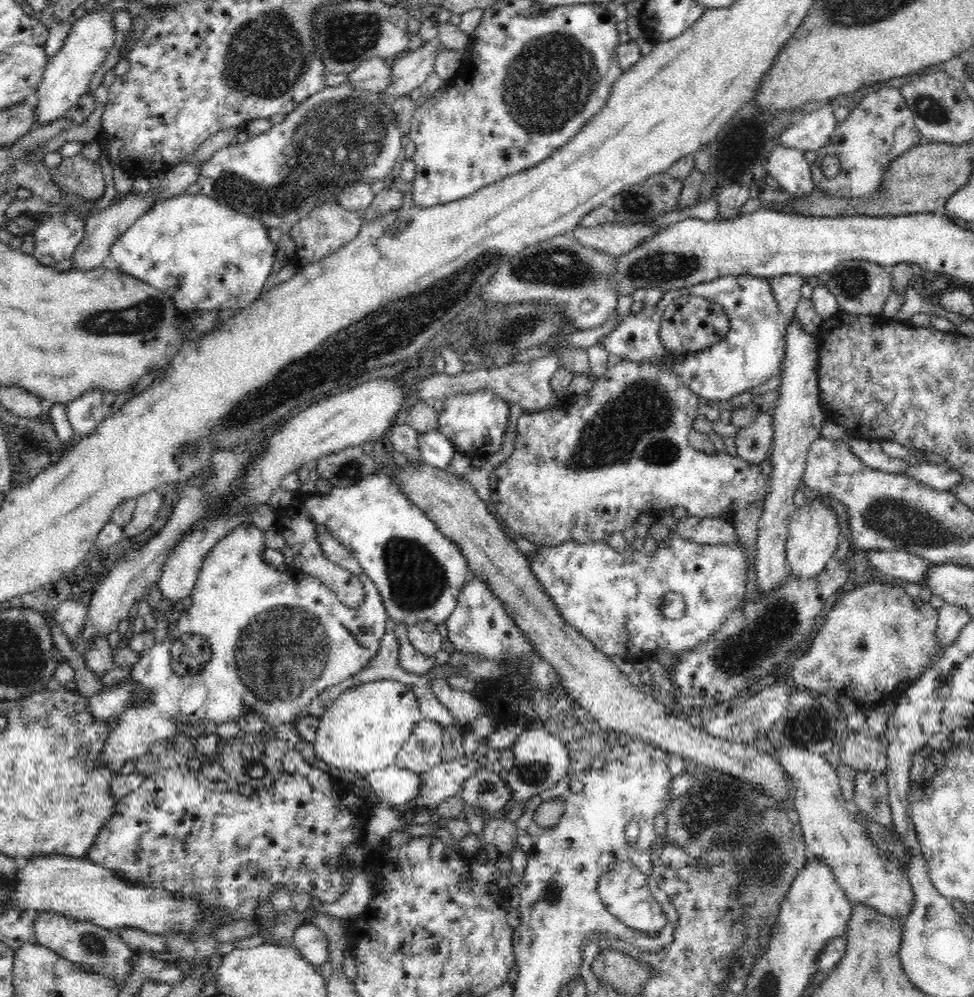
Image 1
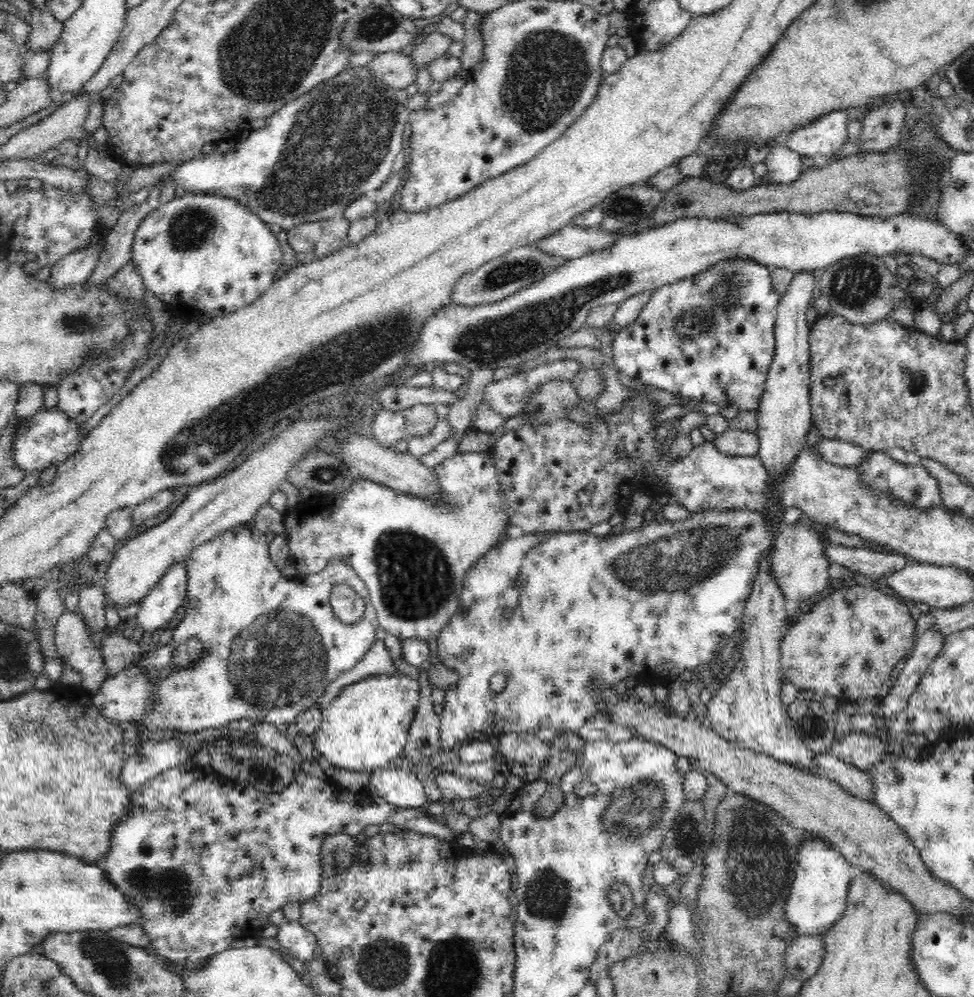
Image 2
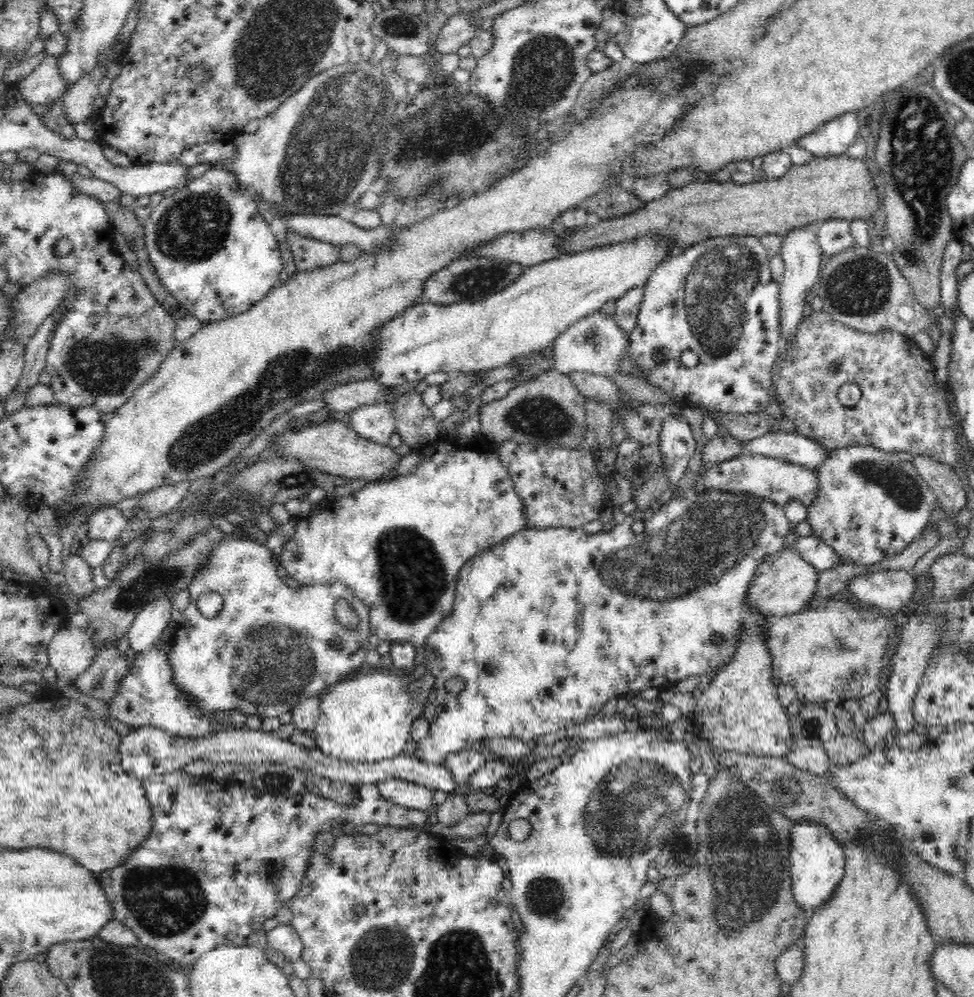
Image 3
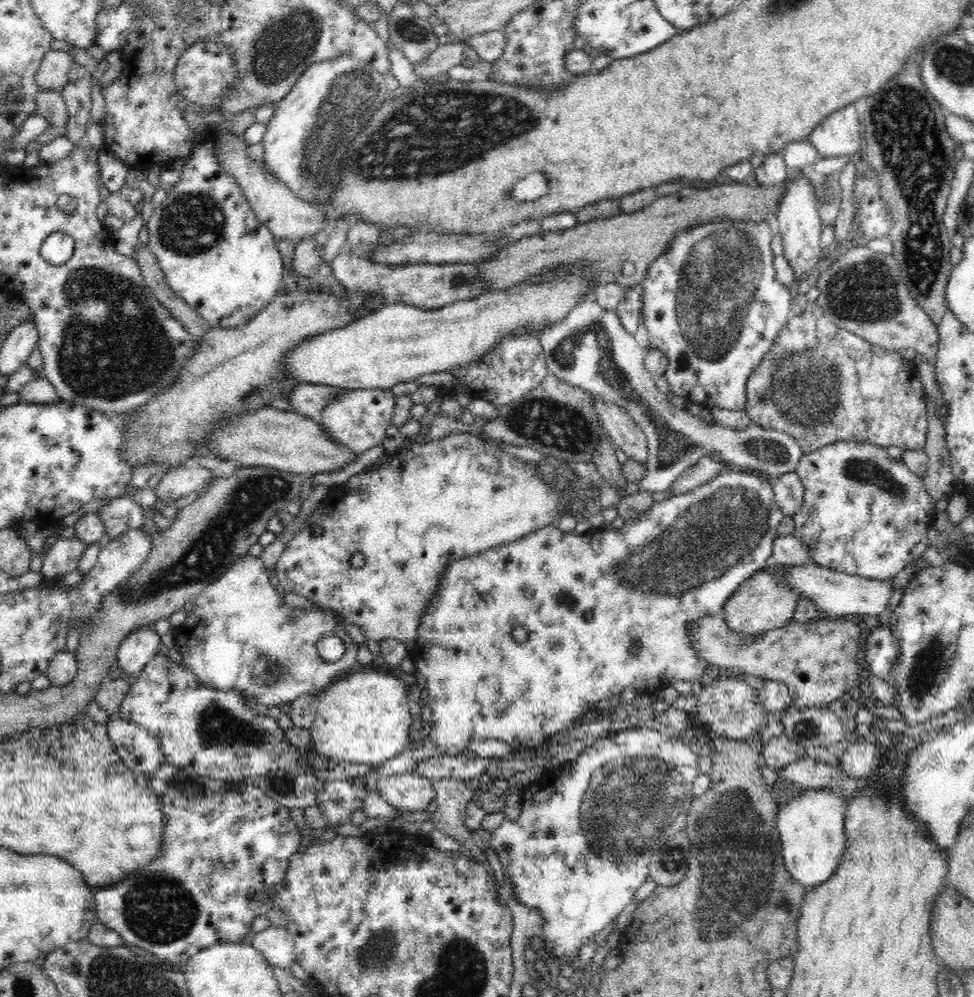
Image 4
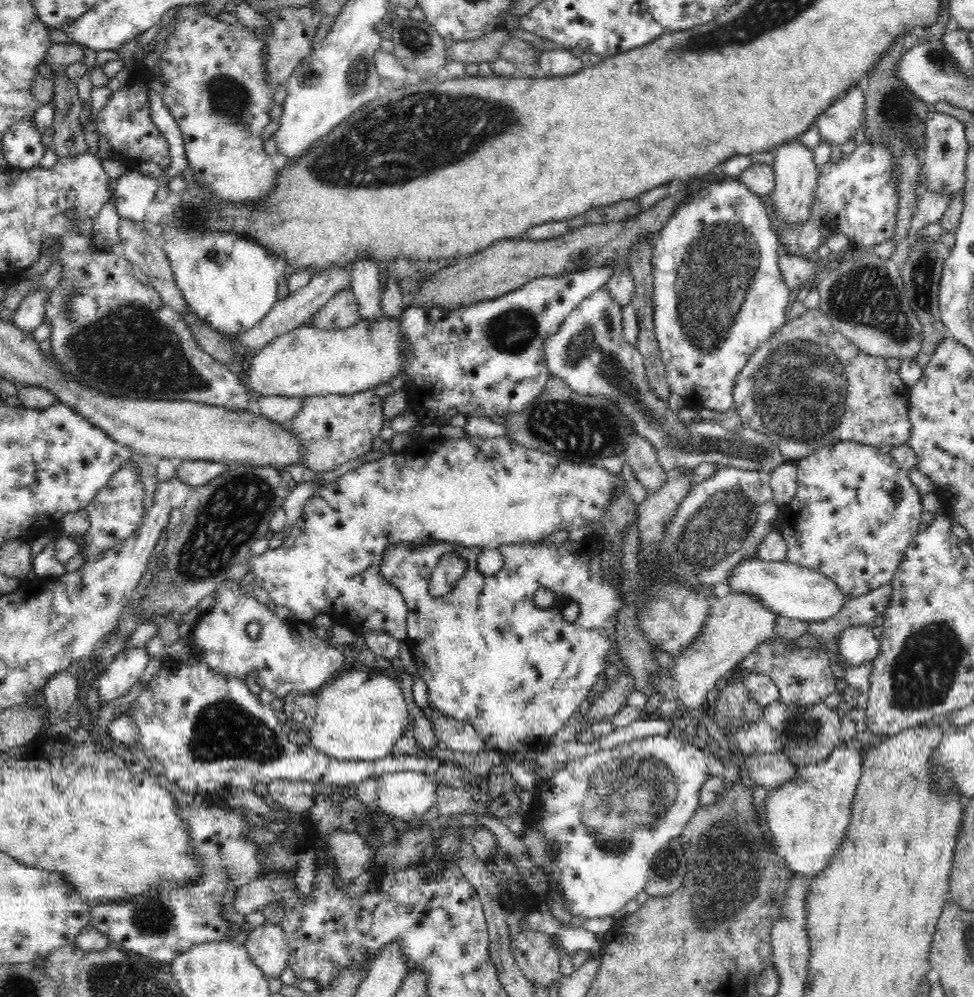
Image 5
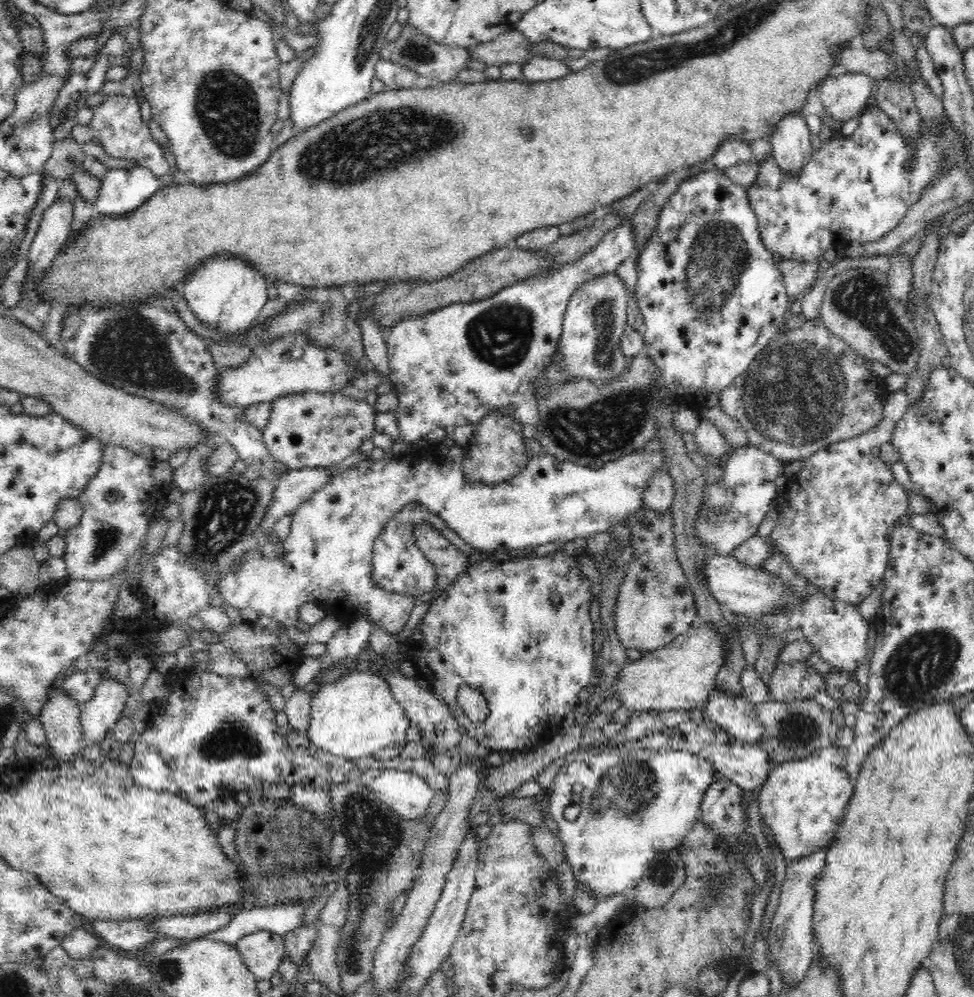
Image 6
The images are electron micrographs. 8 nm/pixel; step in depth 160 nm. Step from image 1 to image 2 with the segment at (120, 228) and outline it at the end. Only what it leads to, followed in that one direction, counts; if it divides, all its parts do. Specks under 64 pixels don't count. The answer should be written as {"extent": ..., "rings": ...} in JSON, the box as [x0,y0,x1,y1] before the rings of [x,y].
{"extent":[47,225,110,290],"rings":[[[102,225],[96,232],[97,236],[86,249],[68,254],[58,262],[51,264],[50,274],[52,276],[47,282],[54,290],[82,285],[92,276],[92,272],[96,270],[100,262],[100,254],[104,252],[108,230],[110,230],[108,225]]]}

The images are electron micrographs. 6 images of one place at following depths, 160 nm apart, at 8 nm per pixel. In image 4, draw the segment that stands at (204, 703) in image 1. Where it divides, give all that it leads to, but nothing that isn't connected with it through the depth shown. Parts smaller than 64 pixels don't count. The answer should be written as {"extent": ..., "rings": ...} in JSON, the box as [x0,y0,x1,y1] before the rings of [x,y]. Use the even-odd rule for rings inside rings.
{"extent":[175,554,357,707],"rings":[[[248,554],[232,560],[232,564],[212,584],[204,588],[194,599],[195,607],[188,613],[185,623],[175,631],[175,656],[184,667],[210,687],[219,691],[240,691],[249,703],[280,707],[304,695],[320,695],[330,686],[336,676],[344,676],[346,670],[357,661],[357,645],[344,631],[338,612],[323,610],[314,603],[312,609],[302,610],[289,607],[278,595],[270,580],[270,573],[262,560]],[[324,636],[340,636],[345,640],[344,656],[336,662],[329,662],[320,656],[316,642]]]}

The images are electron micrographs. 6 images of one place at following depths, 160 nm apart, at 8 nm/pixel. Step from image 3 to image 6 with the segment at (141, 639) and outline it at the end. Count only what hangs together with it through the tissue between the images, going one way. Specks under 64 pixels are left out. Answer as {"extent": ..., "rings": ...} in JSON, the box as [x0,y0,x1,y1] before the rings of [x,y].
{"extent":[80,671,128,746],"rings":[[[104,671],[102,682],[96,688],[92,700],[88,700],[80,713],[83,746],[102,743],[110,729],[122,718],[128,693],[126,686]]]}

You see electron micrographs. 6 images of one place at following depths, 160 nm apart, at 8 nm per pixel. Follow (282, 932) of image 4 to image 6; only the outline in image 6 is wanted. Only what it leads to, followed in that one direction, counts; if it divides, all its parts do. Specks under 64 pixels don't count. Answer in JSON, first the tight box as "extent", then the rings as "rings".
{"extent":[235,930,286,981],"rings":[[[267,930],[243,936],[235,947],[258,981],[270,980],[286,952],[285,938]]]}

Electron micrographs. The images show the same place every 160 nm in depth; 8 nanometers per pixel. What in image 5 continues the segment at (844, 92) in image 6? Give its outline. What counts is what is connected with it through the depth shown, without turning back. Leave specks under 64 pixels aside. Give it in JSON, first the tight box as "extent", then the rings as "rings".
{"extent":[815,85,865,146],"rings":[[[859,85],[851,86],[819,114],[815,125],[822,141],[838,146],[853,139],[864,118],[865,96]]]}

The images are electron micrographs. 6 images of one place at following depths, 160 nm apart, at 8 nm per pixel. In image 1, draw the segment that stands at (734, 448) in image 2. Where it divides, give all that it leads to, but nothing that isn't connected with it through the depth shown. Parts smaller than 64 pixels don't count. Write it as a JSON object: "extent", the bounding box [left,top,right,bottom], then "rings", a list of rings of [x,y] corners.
{"extent":[734,410,773,463],"rings":[[[768,410],[758,411],[754,422],[747,427],[740,427],[734,437],[737,456],[745,461],[756,463],[769,458],[773,437],[772,417]]]}

